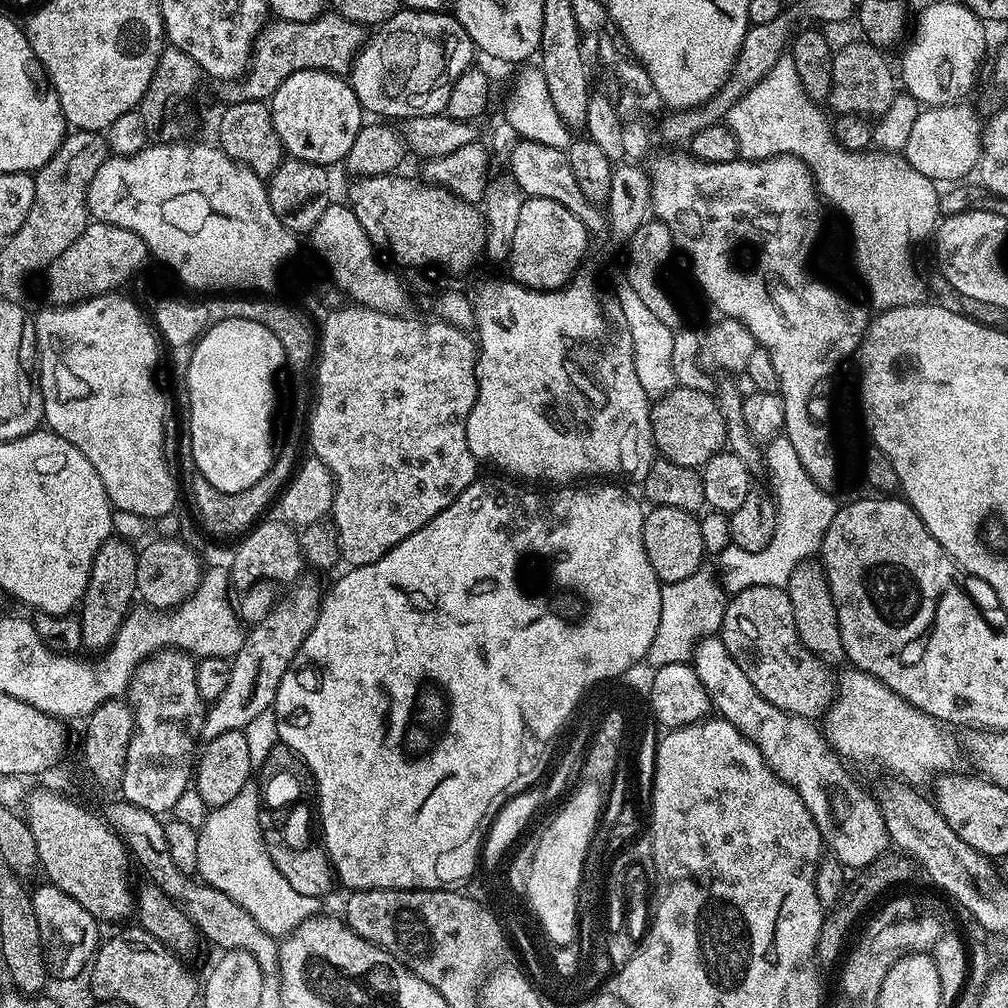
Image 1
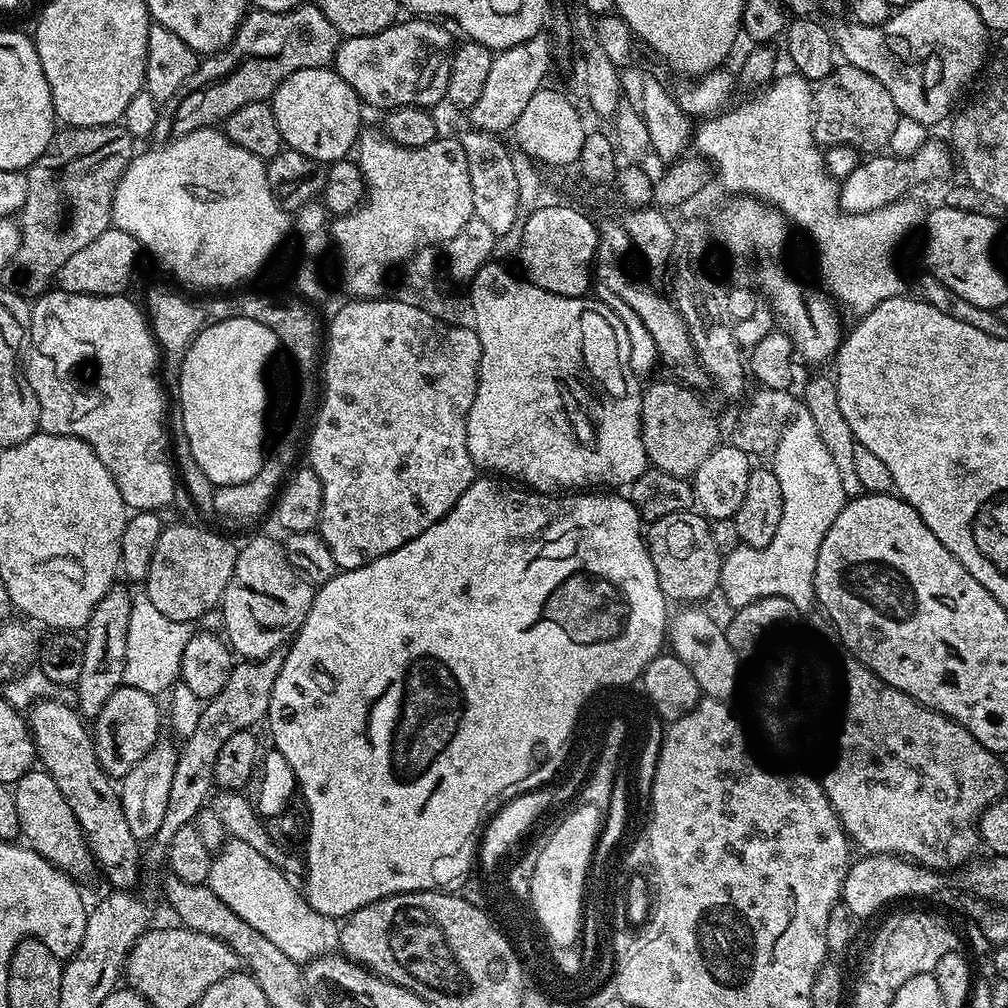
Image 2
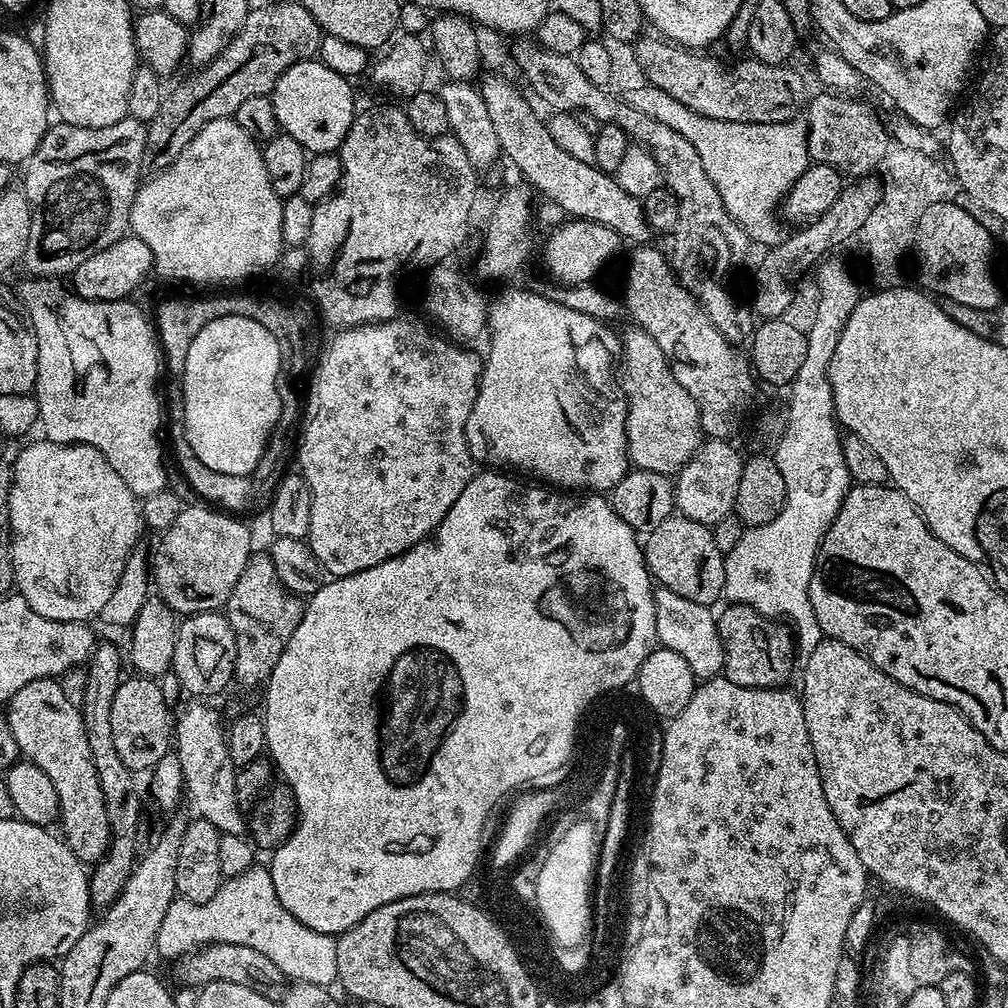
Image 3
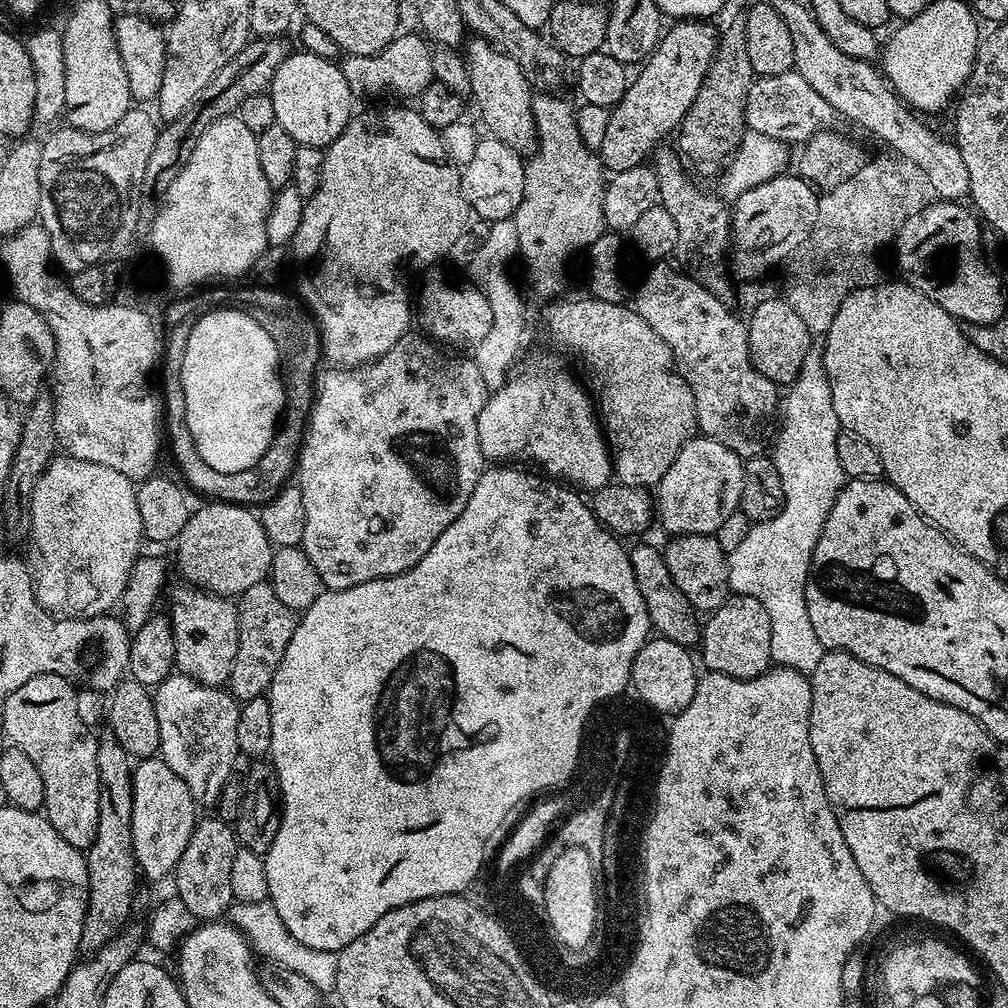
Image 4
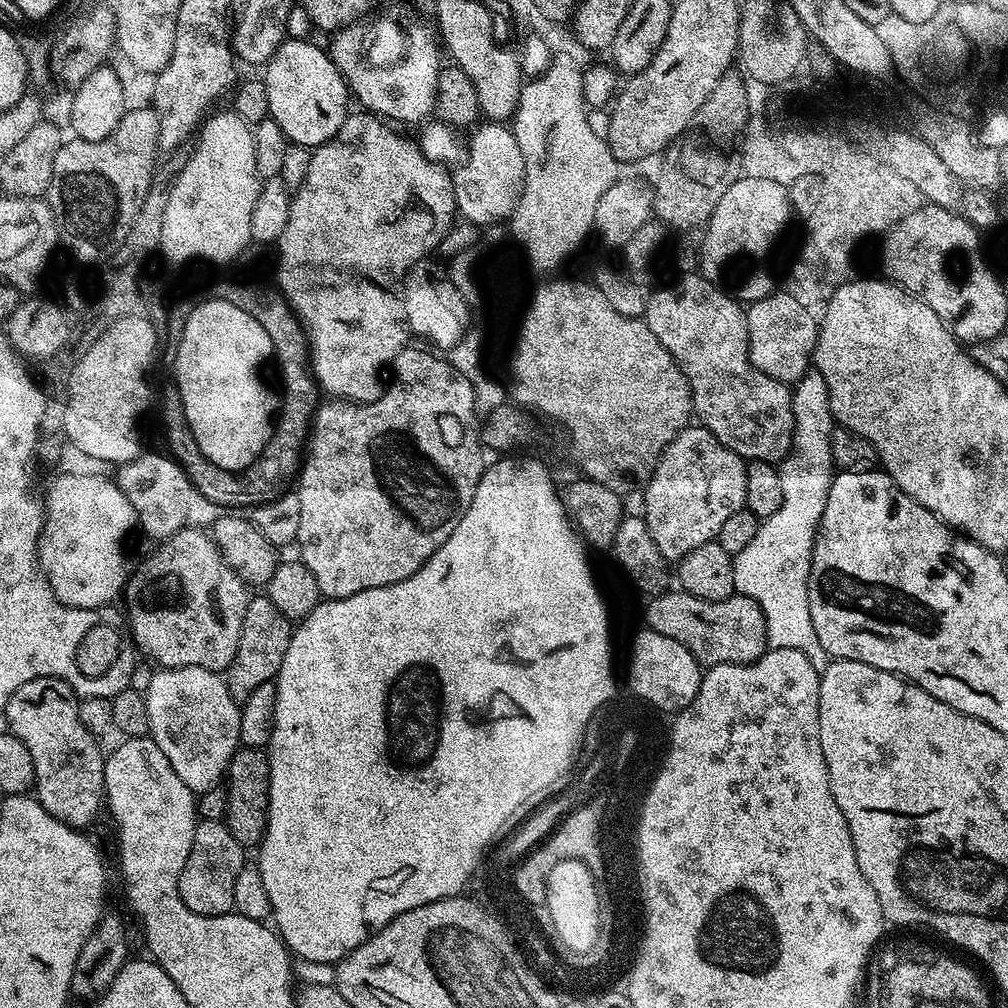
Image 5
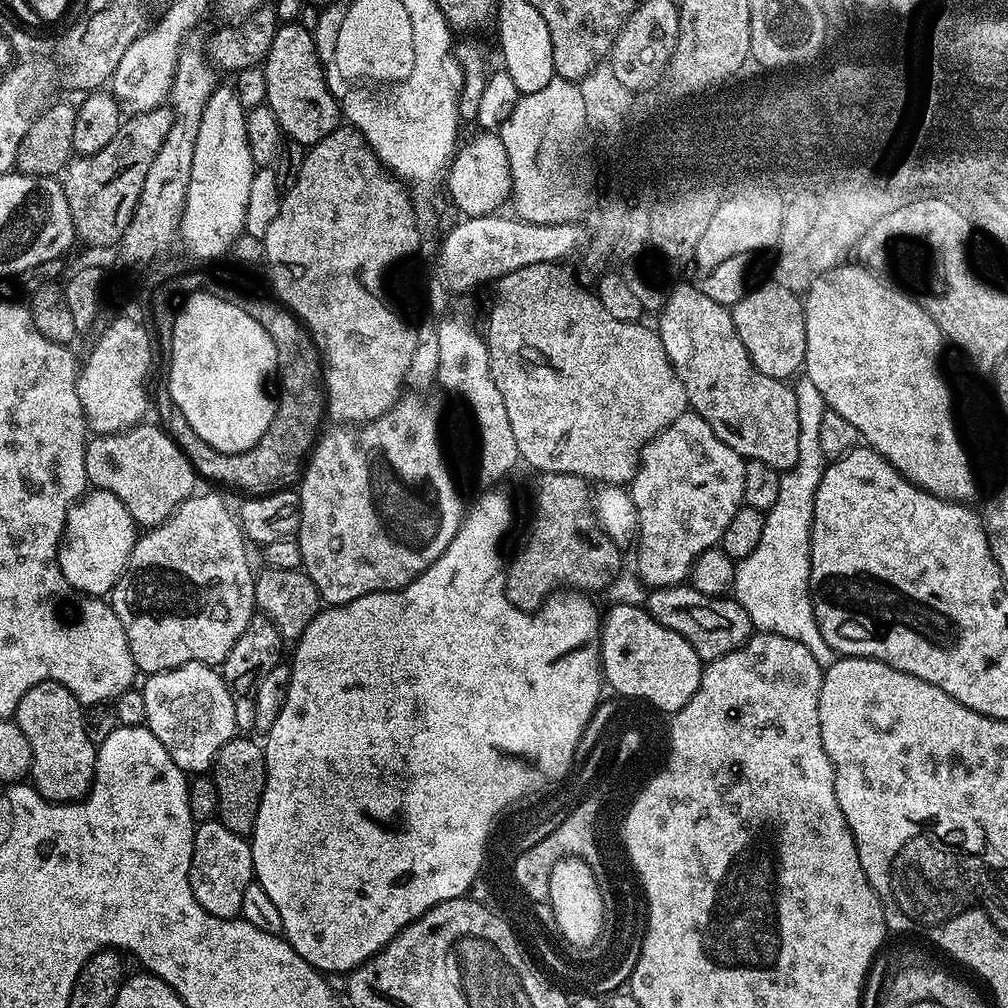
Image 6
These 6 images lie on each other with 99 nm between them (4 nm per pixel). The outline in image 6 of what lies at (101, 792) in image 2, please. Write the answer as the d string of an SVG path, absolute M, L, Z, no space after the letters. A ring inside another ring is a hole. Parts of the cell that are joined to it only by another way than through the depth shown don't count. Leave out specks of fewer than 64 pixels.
M43 680L30 686L18 702L14 719L26 734L32 751L31 783L42 798L54 804L75 804L83 801L92 790L92 781L96 779L97 745L86 738L84 725L85 709L76 696L66 690L57 680Z

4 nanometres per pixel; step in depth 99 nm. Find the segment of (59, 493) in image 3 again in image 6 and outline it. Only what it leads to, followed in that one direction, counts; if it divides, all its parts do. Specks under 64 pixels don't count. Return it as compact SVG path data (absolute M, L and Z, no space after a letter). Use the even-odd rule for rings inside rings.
M85 491L73 504L64 522L64 535L58 549L60 573L70 586L86 596L107 597L124 573L132 547L138 539L138 525L114 494Z

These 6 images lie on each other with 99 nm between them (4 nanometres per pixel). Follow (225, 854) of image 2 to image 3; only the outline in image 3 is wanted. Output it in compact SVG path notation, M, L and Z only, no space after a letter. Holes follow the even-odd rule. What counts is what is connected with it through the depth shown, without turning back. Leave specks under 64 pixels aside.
M253 866L242 874L227 877L218 894L203 906L180 907L168 912L166 918L162 918L162 926L158 926L154 949L157 957L165 956L169 962L175 962L185 952L202 948L205 944L251 946L253 950L266 954L266 958L270 958L270 962L274 962L289 981L325 986L337 983L337 937L318 934L316 930L302 926L290 910L282 907L278 894L274 894L272 874L267 867Z

